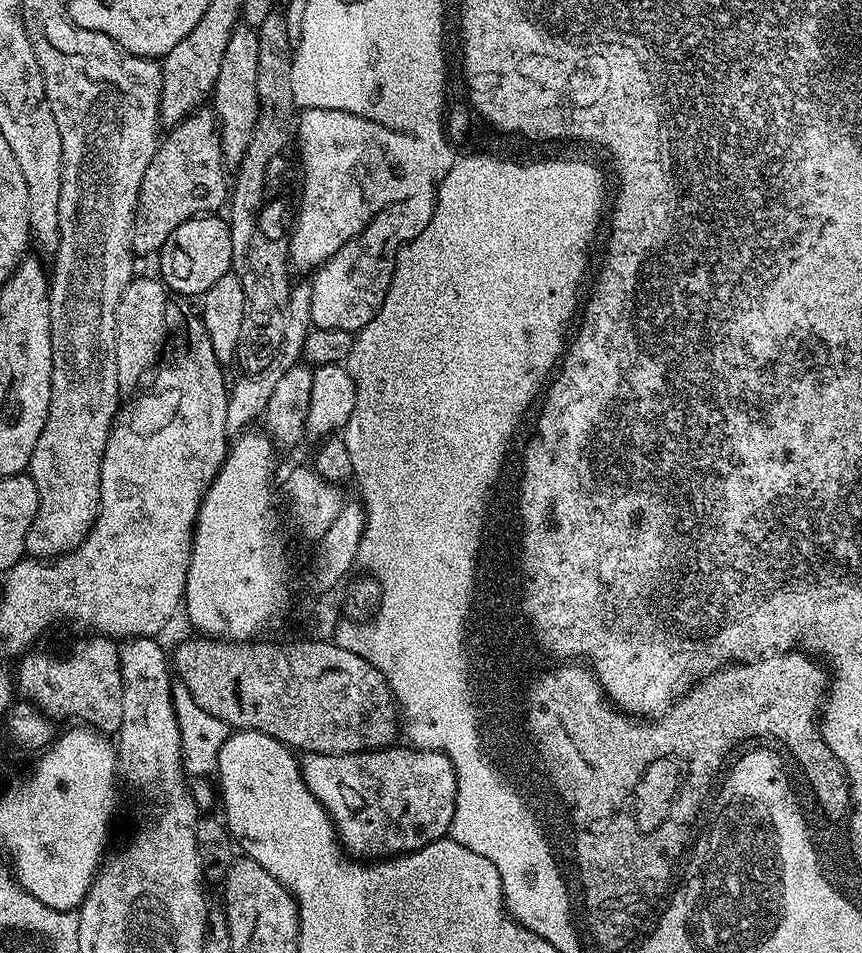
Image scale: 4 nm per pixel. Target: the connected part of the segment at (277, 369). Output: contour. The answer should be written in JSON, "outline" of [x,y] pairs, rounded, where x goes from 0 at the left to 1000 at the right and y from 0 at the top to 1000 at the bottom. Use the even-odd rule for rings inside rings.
{"outline":[[[340,297],[336,304],[336,313],[329,335],[329,349],[327,350],[327,363],[323,363],[323,371],[311,382],[305,383],[294,395],[278,395],[268,404],[265,412],[265,425],[262,426],[262,447],[266,459],[273,460],[284,452],[289,447],[303,440],[310,423],[313,421],[313,413],[318,410],[318,405],[326,400],[326,396],[332,392],[339,383],[347,383],[350,378],[349,369],[352,360],[355,359],[358,345],[363,343],[362,331],[360,329],[360,308],[362,307],[361,297]]]}

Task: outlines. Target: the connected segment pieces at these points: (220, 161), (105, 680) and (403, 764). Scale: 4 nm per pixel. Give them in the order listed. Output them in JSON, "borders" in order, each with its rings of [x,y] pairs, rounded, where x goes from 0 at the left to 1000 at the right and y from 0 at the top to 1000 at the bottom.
{"borders":[[[[232,111],[229,118],[223,118],[204,135],[201,136],[196,143],[182,154],[179,166],[174,170],[174,174],[169,174],[169,183],[165,187],[165,195],[160,204],[160,216],[158,217],[158,235],[153,238],[153,263],[154,265],[162,267],[162,264],[176,264],[176,267],[184,265],[186,259],[193,254],[193,250],[197,250],[197,246],[202,241],[206,241],[206,237],[211,237],[211,233],[224,231],[226,227],[234,227],[238,225],[251,225],[256,220],[255,217],[263,215],[267,210],[267,189],[260,186],[262,173],[260,171],[260,163],[255,156],[255,132],[251,124],[249,116],[241,111]]],[[[103,666],[102,672],[88,672],[75,684],[42,684],[35,682],[27,687],[23,706],[16,709],[17,717],[28,721],[27,729],[49,743],[55,751],[71,753],[80,751],[84,758],[96,758],[113,768],[138,769],[142,758],[142,726],[144,716],[139,706],[139,681],[133,671],[124,667]]],[[[491,783],[464,784],[433,785],[429,789],[401,791],[354,789],[347,794],[348,810],[353,813],[355,825],[381,852],[385,866],[390,868],[390,876],[405,899],[435,905],[479,894],[521,876],[531,837],[529,803],[517,795],[515,789]]]]}

